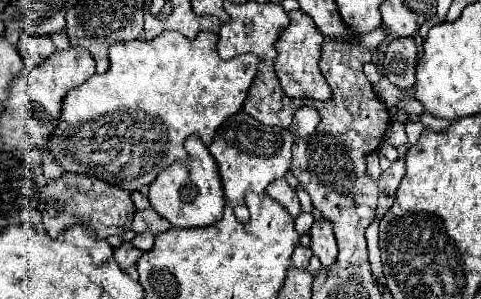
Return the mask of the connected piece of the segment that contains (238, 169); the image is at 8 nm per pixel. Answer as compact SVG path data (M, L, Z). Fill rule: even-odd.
M313 107L297 109L293 123L287 129L269 127L269 125L265 127L263 123L259 123L255 117L251 117L249 113L245 113L241 109L239 113L229 117L229 121L225 121L217 129L215 139L209 145L209 151L215 157L217 167L219 167L219 175L221 175L221 183L223 183L223 191L225 191L225 203L229 207L233 207L235 217L241 223L249 220L247 207L243 201L245 193L253 191L253 193L261 195L261 193L265 193L269 183L273 183L275 179L283 179L291 167L291 145L295 143L297 137L313 135L317 125L319 125L319 115Z

